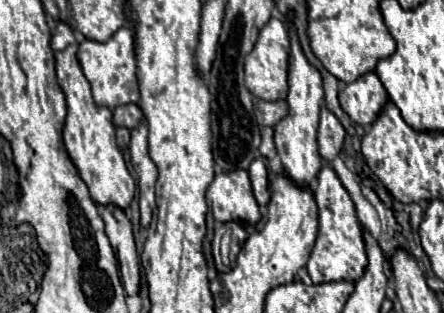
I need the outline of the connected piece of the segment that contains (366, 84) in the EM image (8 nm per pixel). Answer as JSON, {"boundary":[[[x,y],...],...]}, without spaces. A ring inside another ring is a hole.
{"boundary":[[[366,73],[338,93],[342,109],[354,123],[370,125],[388,101],[388,93],[376,73]]]}

